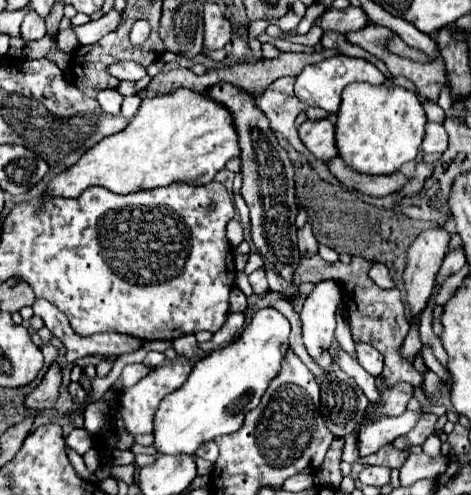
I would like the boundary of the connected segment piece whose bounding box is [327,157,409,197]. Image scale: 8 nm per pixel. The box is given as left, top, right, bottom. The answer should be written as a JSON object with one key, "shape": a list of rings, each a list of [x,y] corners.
{"shape":[[[335,157],[333,161],[327,161],[327,167],[341,183],[371,197],[393,195],[409,181],[409,177],[405,177],[403,173],[391,173],[385,177],[367,177],[363,173],[355,173],[355,169],[347,167],[339,157]]]}

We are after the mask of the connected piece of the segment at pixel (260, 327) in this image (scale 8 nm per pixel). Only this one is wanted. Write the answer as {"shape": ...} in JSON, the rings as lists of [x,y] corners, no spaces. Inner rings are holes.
{"shape":[[[265,307],[253,313],[249,325],[241,331],[241,335],[227,347],[217,349],[209,355],[205,355],[201,361],[195,363],[189,379],[183,387],[169,393],[159,409],[155,411],[155,423],[153,423],[153,447],[159,455],[195,455],[195,451],[207,443],[213,441],[219,435],[235,433],[243,425],[243,417],[257,407],[261,395],[267,389],[267,383],[271,377],[279,373],[279,363],[283,359],[285,349],[289,347],[289,321],[285,315],[281,315],[273,307]]]}

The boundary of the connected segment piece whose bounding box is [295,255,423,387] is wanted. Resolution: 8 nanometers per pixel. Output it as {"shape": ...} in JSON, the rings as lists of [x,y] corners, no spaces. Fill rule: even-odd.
{"shape":[[[319,255],[303,257],[301,265],[295,271],[295,283],[299,281],[321,281],[321,279],[333,279],[341,285],[341,291],[345,295],[345,311],[347,321],[353,333],[353,339],[359,339],[363,343],[373,345],[377,351],[385,355],[385,385],[393,385],[397,381],[413,383],[415,387],[423,385],[423,377],[419,373],[409,373],[409,365],[397,365],[397,311],[399,311],[399,289],[381,289],[371,281],[369,269],[375,261],[363,261],[361,257],[351,257],[351,263],[345,265],[341,261],[327,263]]]}

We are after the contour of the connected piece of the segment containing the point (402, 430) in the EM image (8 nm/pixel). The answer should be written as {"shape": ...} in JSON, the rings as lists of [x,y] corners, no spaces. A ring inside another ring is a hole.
{"shape":[[[405,411],[399,417],[375,417],[373,421],[369,421],[369,413],[367,413],[367,417],[359,425],[359,453],[361,453],[361,457],[367,457],[367,455],[379,451],[383,445],[393,443],[393,439],[397,439],[401,435],[407,435],[417,425],[421,415],[423,415],[421,411]]]}

